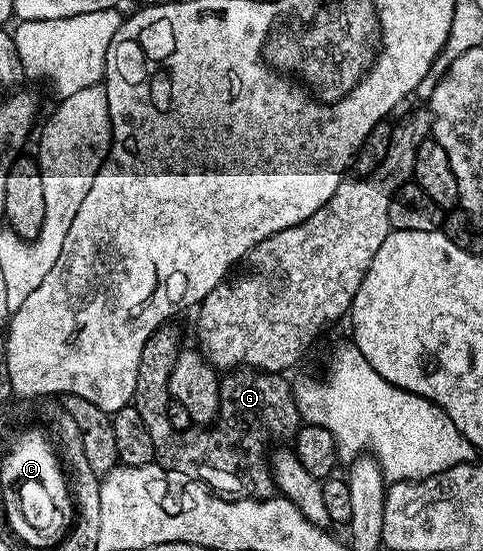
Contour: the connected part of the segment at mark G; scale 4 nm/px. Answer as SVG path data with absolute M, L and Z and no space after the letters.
M166 322L161 327L156 328L151 334L151 338L147 338L147 346L143 346L143 358L139 358L139 378L135 378L135 394L131 401L131 407L139 410L139 418L143 418L144 424L147 425L147 430L151 434L151 442L155 442L155 454L157 455L156 463L163 468L168 468L170 472L178 472L181 476L189 476L193 480L199 480L202 484L208 486L214 493L224 494L229 498L268 498L274 495L275 485L273 482L273 473L271 471L271 447L269 443L272 440L281 440L277 442L289 442L296 437L299 429L303 424L303 412L297 402L295 395L295 388L292 383L288 384L285 381L284 375L276 372L260 372L257 368L238 368L236 370L229 370L220 377L221 393L219 394L219 410L217 411L217 419L208 426L194 426L183 430L175 430L175 426L171 426L171 418L167 418L167 406L171 403L169 395L169 379L171 378L171 370L177 361L177 355L183 351L183 344L181 344L181 332L176 328L176 323Z

